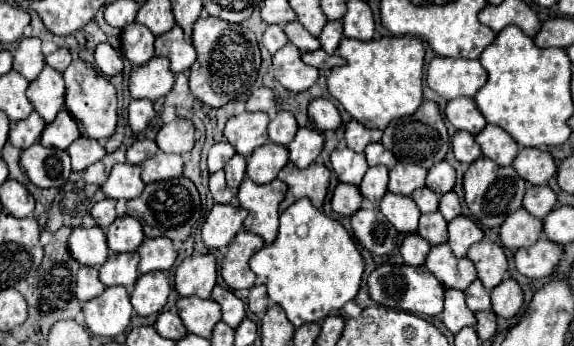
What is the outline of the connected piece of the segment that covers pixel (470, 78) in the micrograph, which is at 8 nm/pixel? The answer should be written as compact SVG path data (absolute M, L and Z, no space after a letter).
M435 58L427 68L427 84L445 100L457 96L473 98L487 82L487 72L479 60L453 60Z

